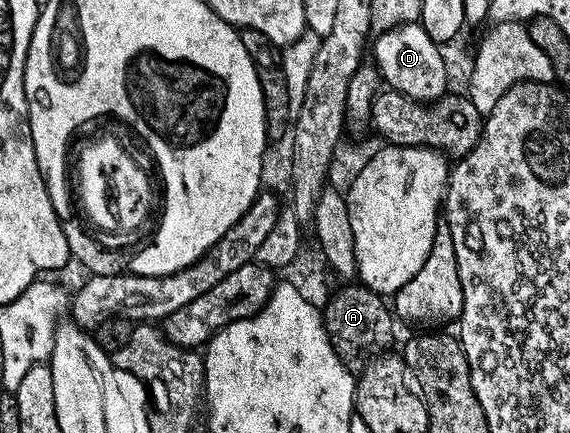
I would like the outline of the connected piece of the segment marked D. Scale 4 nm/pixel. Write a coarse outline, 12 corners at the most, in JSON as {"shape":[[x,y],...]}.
{"shape":[[421,23],[379,33],[387,87],[430,103],[447,93],[443,49]]}

